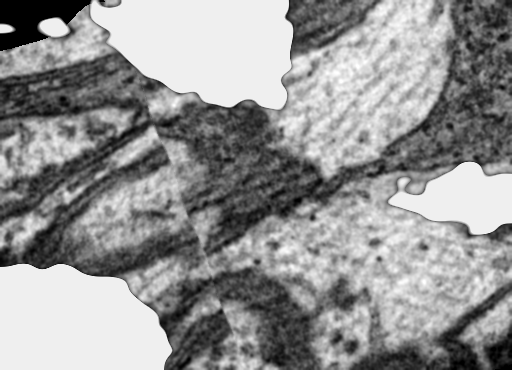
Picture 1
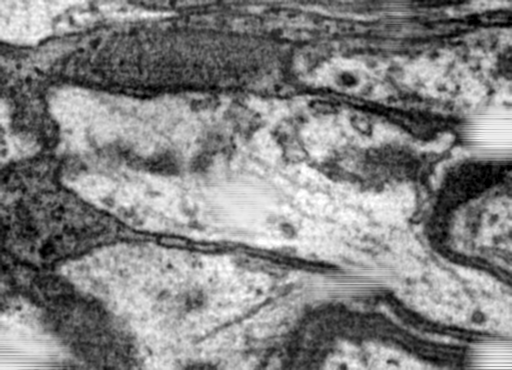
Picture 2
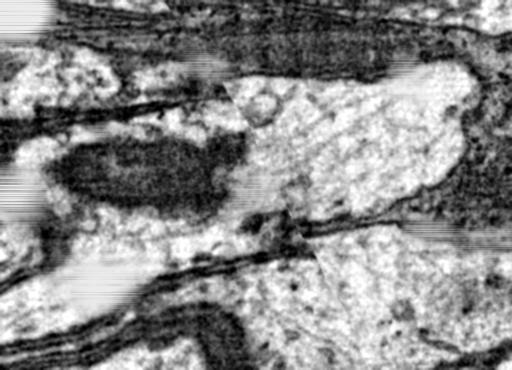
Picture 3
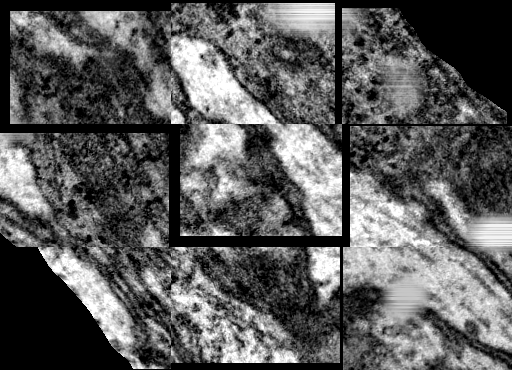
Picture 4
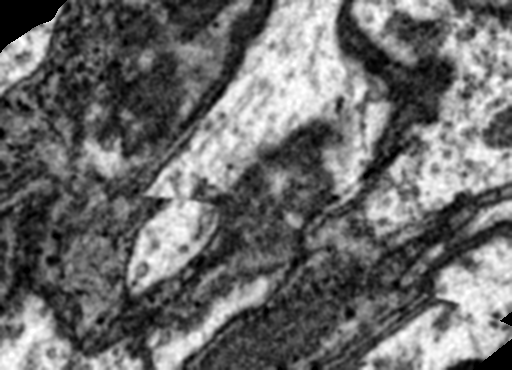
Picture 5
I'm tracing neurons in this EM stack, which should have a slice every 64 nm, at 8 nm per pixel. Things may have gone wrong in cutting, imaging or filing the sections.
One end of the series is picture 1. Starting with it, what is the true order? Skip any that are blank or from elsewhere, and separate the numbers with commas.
1, 3, 2, 5, 4

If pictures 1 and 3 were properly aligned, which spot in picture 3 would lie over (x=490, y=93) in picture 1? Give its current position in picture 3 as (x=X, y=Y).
(x=506, y=181)

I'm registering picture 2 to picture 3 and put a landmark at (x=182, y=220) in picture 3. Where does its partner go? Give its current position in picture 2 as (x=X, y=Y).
(x=338, y=214)

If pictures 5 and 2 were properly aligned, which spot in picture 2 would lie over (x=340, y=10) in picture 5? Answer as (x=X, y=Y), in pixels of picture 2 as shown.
(x=429, y=250)

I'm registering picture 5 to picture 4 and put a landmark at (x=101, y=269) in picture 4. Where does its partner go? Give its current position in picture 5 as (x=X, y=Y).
(x=372, y=345)

